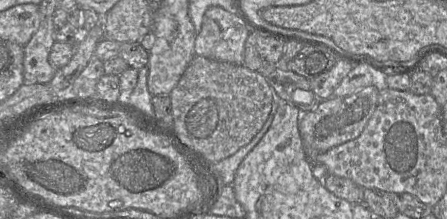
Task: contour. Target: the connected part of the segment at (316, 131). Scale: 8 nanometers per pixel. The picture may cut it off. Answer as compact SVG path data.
M370 85L349 96L321 100L315 109L302 113L299 133L308 158L359 137L377 107L378 96L379 90Z

